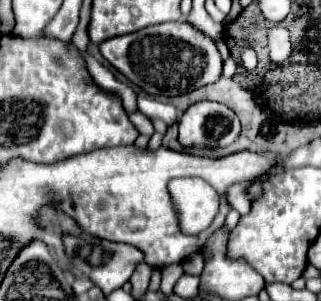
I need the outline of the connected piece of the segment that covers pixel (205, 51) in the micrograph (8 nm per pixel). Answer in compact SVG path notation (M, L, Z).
M187 21L159 23L141 31L107 39L99 45L101 55L131 83L149 95L183 95L215 83L223 71L217 43Z

